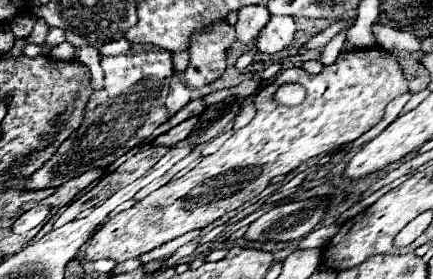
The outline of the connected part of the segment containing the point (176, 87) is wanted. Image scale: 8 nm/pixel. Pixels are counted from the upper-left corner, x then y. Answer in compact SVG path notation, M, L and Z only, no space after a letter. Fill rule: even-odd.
M174 76L174 78L172 78L172 84L170 84L170 94L168 94L168 98L166 98L166 110L168 110L170 114L176 114L176 112L182 110L190 100L192 100L192 96L190 96L188 86L184 86L182 80L178 80L178 76Z

